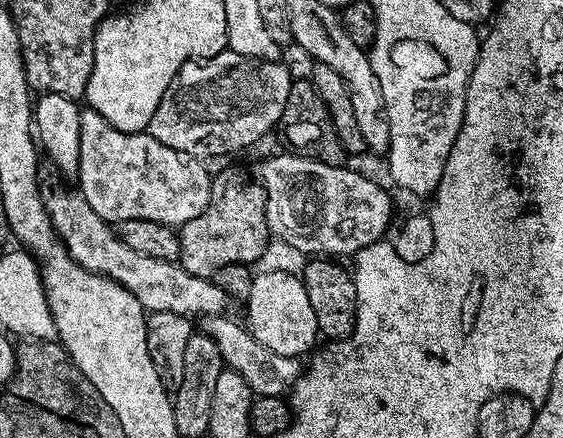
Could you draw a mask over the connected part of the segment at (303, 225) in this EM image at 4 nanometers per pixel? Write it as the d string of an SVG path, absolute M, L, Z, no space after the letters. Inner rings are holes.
M293 152L285 153L264 159L257 174L266 193L266 223L277 241L279 238L287 242L305 256L353 256L360 248L368 248L368 244L381 242L387 237L386 229L390 226L394 206L390 203L389 192L380 183L373 182L358 170L349 170L346 164L333 166L317 162L315 158L301 158Z

